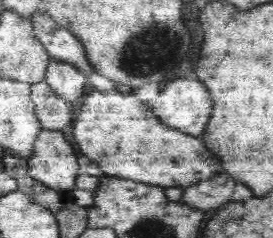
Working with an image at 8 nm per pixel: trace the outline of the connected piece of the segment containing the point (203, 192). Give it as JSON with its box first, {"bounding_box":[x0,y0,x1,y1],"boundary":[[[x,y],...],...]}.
{"bounding_box":[182,175,234,212],"boundary":[[[212,175],[206,181],[194,183],[184,188],[182,200],[194,209],[202,212],[215,211],[223,204],[230,202],[234,191],[234,181],[230,181],[229,175]]]}

